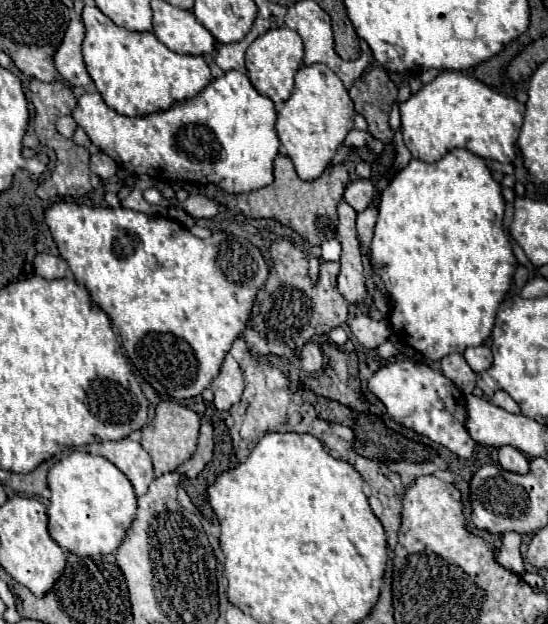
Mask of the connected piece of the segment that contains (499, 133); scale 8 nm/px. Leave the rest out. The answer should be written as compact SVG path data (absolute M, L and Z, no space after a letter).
M445 70L431 84L401 104L403 142L413 158L437 162L453 148L467 148L485 160L501 164L517 158L517 136L523 124L525 104L491 90L475 76Z

